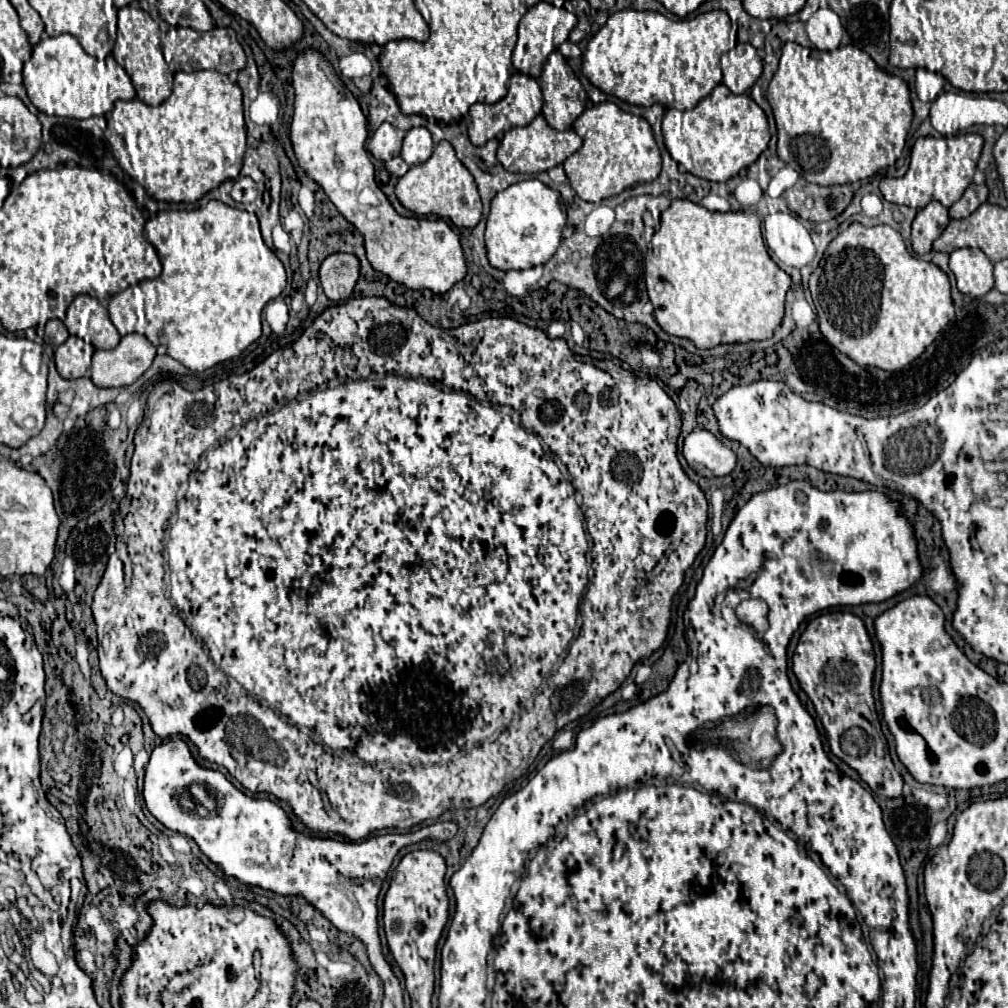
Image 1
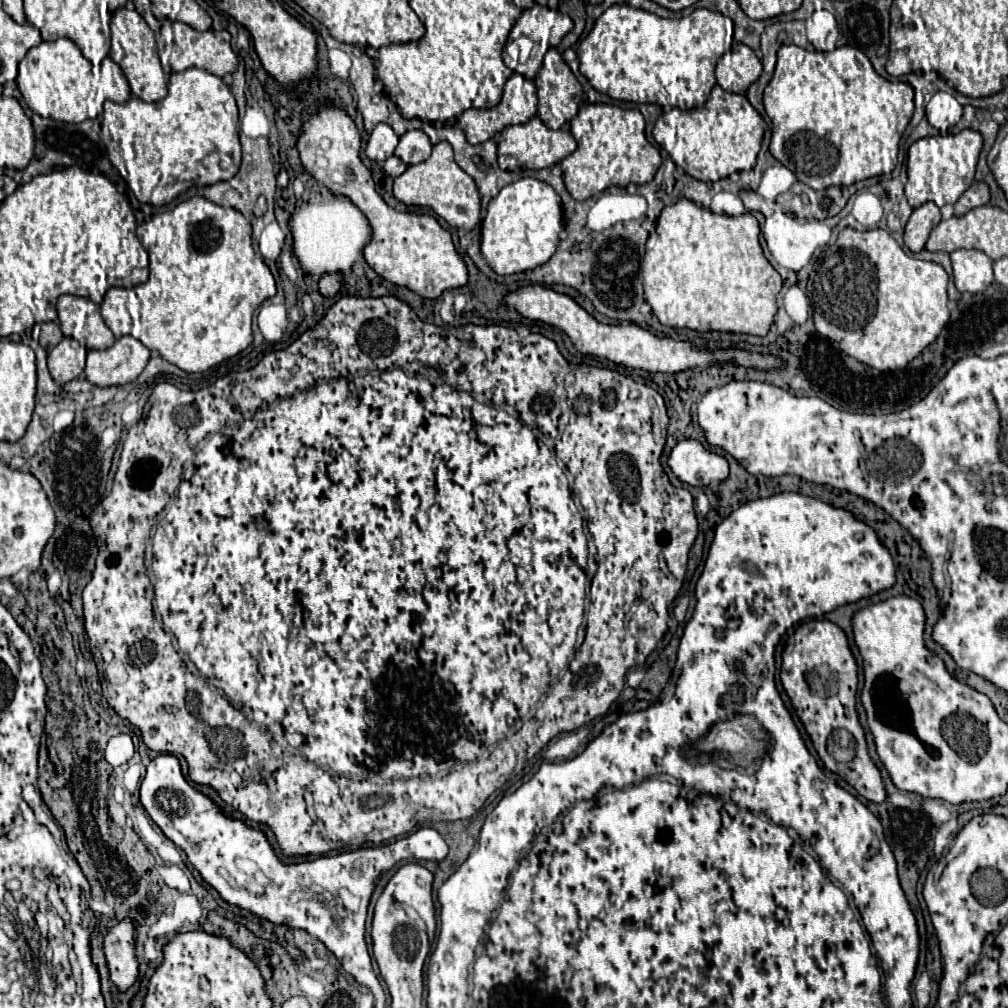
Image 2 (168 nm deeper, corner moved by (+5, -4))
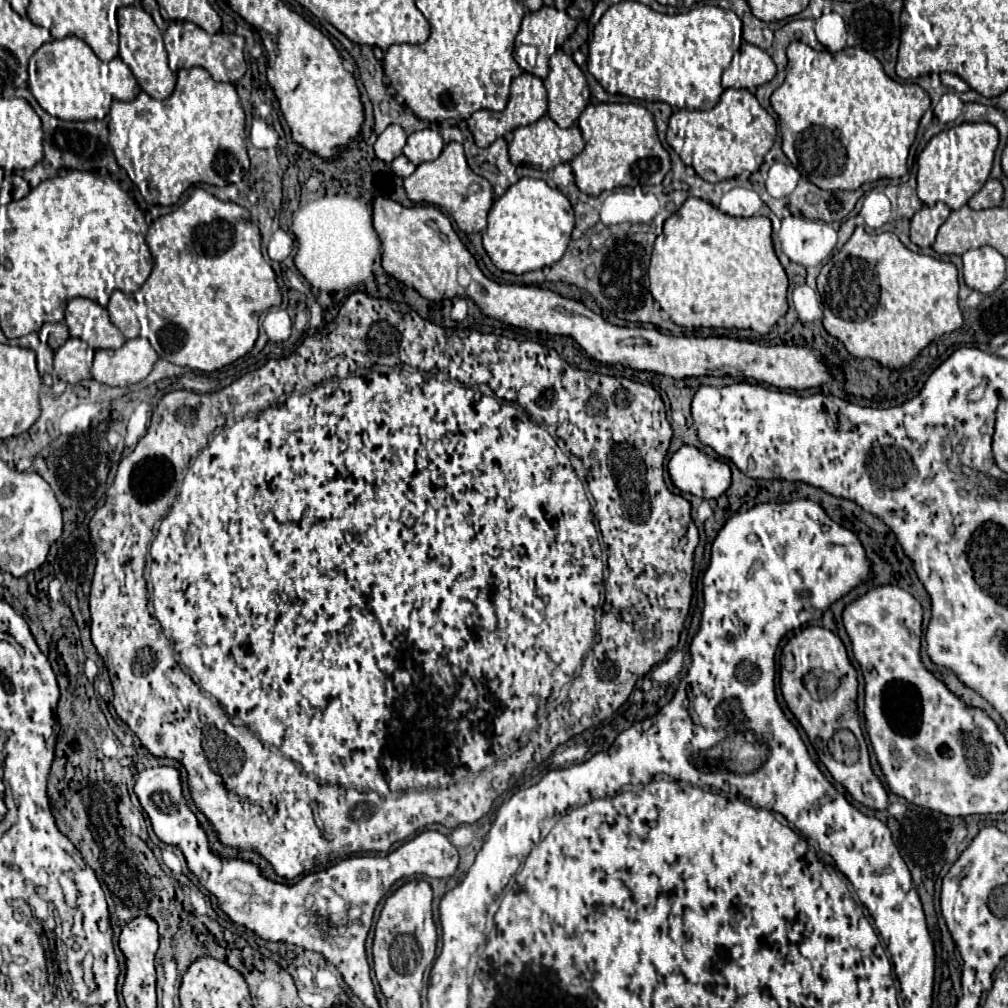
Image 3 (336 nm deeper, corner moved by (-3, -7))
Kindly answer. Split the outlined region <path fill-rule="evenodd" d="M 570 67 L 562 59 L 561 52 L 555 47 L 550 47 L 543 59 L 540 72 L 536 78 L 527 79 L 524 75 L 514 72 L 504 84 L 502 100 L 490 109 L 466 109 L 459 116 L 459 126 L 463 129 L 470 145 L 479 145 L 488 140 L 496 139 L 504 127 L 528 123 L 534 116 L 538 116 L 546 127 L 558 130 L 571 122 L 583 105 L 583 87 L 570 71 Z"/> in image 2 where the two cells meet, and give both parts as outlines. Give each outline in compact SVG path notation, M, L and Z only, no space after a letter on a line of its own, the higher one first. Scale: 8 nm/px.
M550 47L545 54L540 72L536 74L534 79L538 99L537 116L546 127L553 130L567 126L585 102L583 87L570 70L566 61L562 59L561 52L555 47Z
M514 72L504 84L502 100L490 109L466 109L459 116L459 126L463 129L465 137L470 145L479 145L488 140L496 139L504 127L528 123L532 117L537 116L537 89L533 79L527 79L524 75Z

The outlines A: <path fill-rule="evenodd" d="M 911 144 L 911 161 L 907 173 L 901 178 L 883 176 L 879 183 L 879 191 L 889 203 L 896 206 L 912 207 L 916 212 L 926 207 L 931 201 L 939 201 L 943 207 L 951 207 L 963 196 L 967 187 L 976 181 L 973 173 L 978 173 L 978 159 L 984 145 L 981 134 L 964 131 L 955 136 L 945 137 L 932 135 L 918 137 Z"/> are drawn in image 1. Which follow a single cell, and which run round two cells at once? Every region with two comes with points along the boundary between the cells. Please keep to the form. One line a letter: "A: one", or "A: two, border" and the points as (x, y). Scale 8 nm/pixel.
A: one

